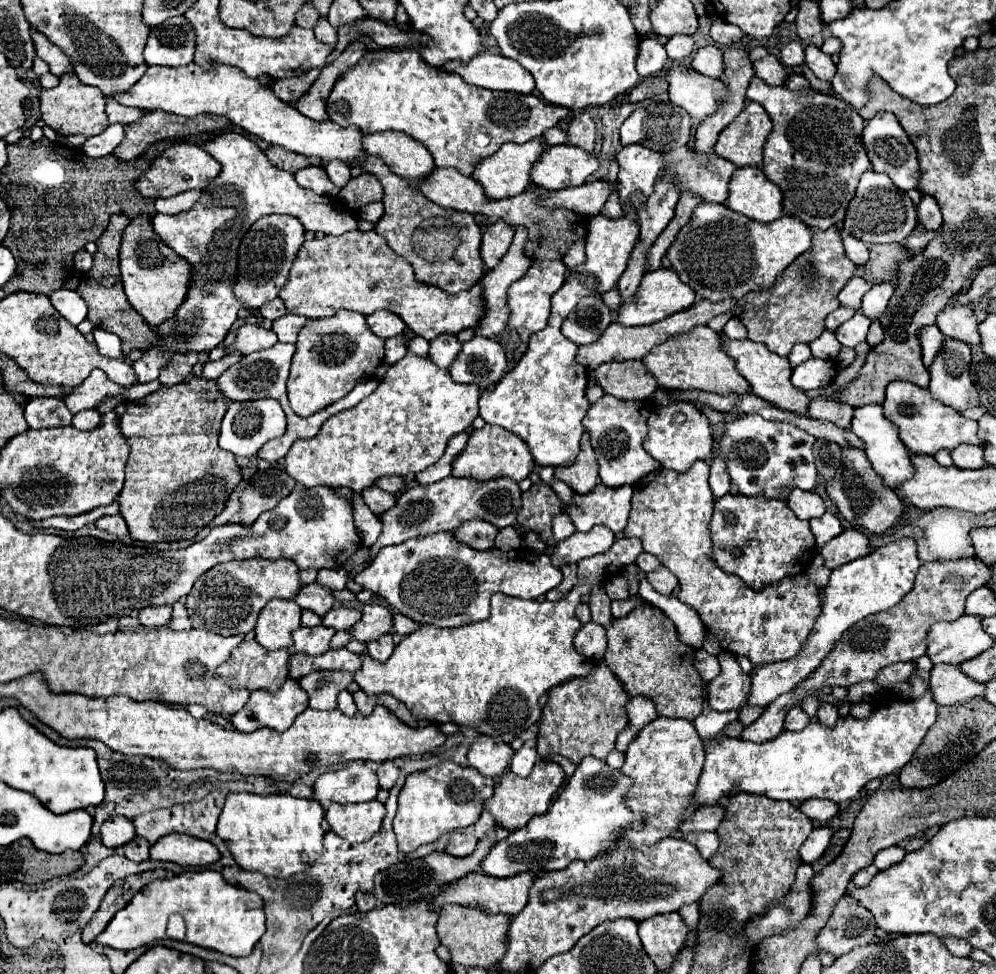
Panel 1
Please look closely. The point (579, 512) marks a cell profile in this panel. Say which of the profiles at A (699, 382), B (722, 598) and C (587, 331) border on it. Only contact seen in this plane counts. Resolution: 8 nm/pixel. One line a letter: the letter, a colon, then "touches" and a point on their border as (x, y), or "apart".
A: apart
B: touches (630, 508)
C: apart

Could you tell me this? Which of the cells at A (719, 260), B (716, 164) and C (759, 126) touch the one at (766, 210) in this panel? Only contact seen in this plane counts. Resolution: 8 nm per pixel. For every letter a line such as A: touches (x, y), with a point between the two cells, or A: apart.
A: touches (750, 217)
B: touches (729, 183)
C: touches (749, 165)

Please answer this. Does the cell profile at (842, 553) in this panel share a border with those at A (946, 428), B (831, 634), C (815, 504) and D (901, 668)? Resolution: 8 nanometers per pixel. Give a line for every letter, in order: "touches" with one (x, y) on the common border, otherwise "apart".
A: apart
B: touches (852, 560)
C: apart
D: apart

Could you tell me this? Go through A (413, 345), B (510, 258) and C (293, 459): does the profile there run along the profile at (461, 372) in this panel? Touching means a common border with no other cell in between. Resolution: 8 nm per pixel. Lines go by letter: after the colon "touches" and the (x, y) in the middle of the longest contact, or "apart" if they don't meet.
A: apart
B: touches (486, 337)
C: touches (462, 382)

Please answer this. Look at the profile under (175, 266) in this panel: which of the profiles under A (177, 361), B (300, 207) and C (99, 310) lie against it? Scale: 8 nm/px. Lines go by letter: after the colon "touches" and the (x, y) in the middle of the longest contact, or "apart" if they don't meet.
A: apart
B: touches (184, 259)
C: touches (122, 283)

